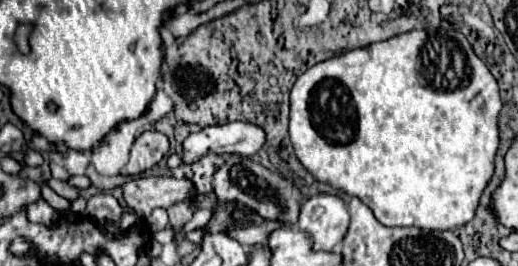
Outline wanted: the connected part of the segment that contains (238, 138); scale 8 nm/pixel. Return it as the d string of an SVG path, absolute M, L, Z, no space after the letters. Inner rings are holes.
M232 121L224 125L208 125L198 133L188 135L184 141L182 161L194 161L206 153L236 153L250 157L258 153L266 143L266 133L262 127L242 121Z

